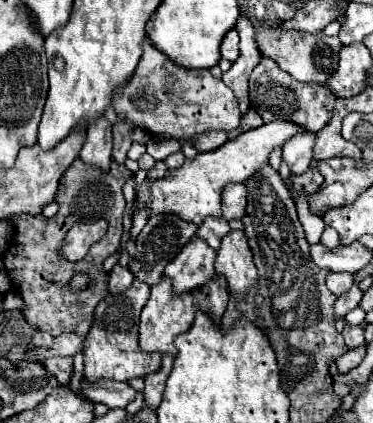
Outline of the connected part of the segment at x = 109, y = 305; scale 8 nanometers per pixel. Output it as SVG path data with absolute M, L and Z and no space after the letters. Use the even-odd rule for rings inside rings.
M133 281L133 285L119 293L109 295L97 305L95 319L89 331L89 339L85 339L85 379L91 383L101 379L115 379L115 381L129 381L135 377L145 377L147 373L157 371L161 367L159 353L145 353L139 349L137 335L139 335L139 315L143 305L149 299L151 287L143 281Z

